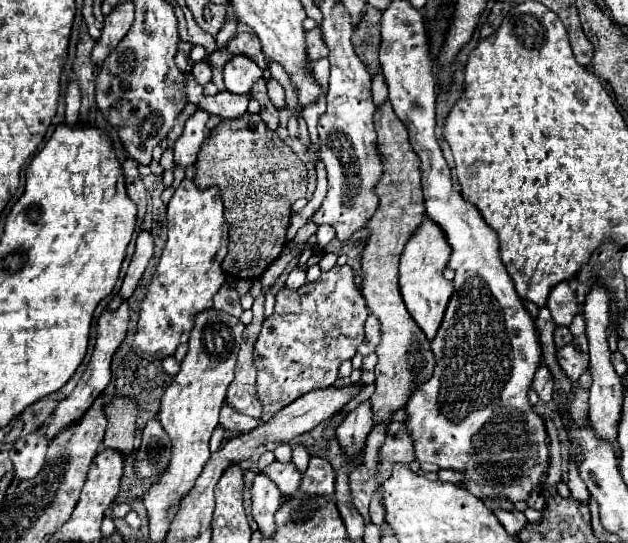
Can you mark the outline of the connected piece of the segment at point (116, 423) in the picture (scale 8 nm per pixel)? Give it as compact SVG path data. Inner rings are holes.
M113 398L103 408L107 416L107 430L103 444L105 448L117 450L123 456L133 452L133 438L135 438L135 420L139 416L139 408L131 398Z

